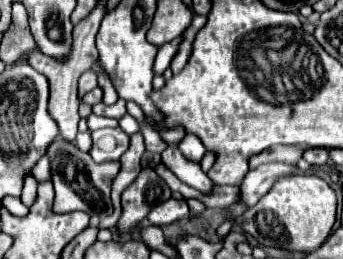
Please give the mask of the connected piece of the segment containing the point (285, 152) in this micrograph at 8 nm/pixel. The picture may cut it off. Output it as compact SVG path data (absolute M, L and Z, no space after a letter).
M272 145L272 149L264 149L264 153L252 155L248 159L250 169L256 169L262 163L270 163L270 161L284 161L284 163L292 163L296 165L298 159L302 157L304 147L300 145Z

